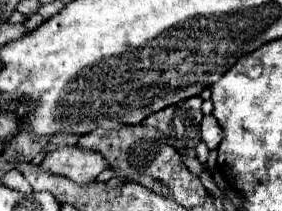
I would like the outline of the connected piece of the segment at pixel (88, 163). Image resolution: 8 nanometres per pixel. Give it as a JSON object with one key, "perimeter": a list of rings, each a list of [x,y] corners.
{"perimeter":[[[71,144],[51,150],[41,166],[49,172],[63,174],[77,184],[85,184],[107,170],[107,160],[103,160],[99,152],[83,152],[83,148],[75,148],[75,144]]]}

